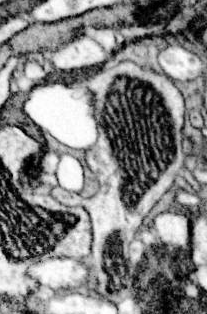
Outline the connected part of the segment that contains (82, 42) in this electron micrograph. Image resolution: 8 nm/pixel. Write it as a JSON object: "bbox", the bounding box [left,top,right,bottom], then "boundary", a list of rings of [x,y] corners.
{"bbox":[51,35,107,71],"boundary":[[[89,35],[75,37],[51,53],[51,63],[57,71],[77,71],[99,67],[107,61],[105,51]]]}

